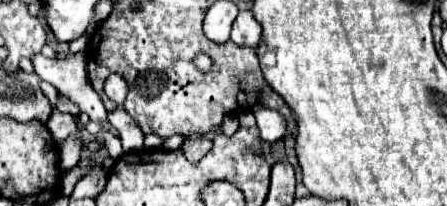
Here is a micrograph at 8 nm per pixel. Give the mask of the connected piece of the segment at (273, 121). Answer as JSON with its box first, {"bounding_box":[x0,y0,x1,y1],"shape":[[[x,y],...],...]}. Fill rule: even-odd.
{"bounding_box":[254,108,288,142],"shape":[[[254,108],[254,116],[262,134],[264,142],[278,142],[282,140],[288,132],[288,122],[284,120],[284,116],[280,116],[280,112],[274,112],[272,108]]]}

